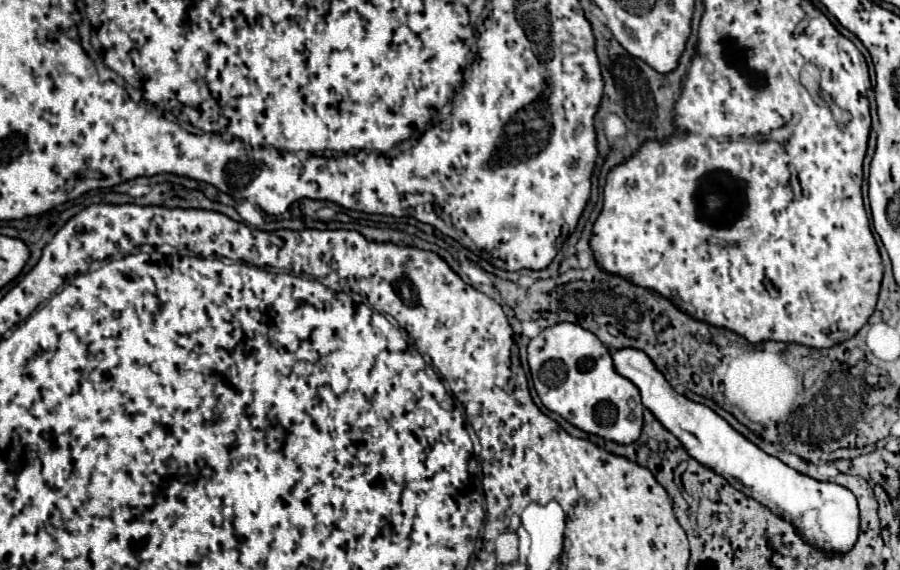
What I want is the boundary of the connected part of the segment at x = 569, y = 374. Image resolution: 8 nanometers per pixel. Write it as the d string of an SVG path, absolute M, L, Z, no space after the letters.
M574 323L546 327L528 345L528 365L544 407L562 415L574 427L622 445L640 437L644 407L638 387L616 373L608 349L590 331Z

